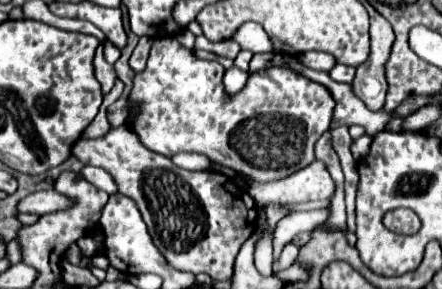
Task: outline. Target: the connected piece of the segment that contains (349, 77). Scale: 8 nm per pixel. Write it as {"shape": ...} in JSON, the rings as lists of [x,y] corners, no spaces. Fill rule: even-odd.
{"shape":[[[336,64],[332,70],[330,70],[330,76],[338,82],[352,82],[354,80],[354,68],[350,66],[344,66],[344,64]]]}

